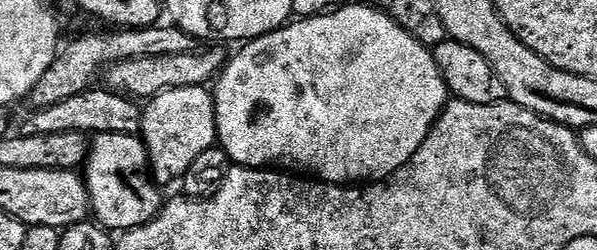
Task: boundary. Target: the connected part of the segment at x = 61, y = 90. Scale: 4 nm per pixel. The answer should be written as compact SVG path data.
M165 23L141 29L111 29L109 33L91 33L62 48L56 60L43 71L43 79L35 83L29 92L28 104L33 104L34 110L53 107L63 99L71 99L71 95L79 95L94 84L97 76L102 76L103 70L117 62L125 62L133 58L153 58L159 55L189 54L198 50L198 38L183 32L174 25Z

